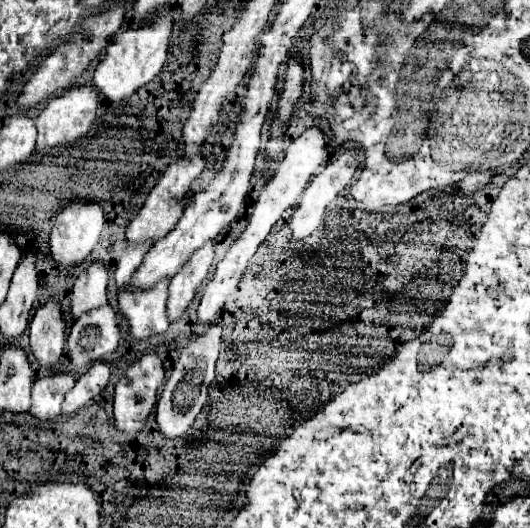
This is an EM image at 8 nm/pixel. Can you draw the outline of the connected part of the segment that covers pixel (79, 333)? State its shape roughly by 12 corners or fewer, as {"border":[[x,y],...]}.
{"border":[[110,304],[82,314],[68,358],[84,370],[114,352],[120,336]]}

